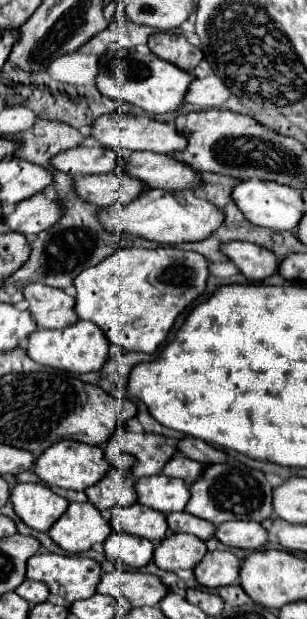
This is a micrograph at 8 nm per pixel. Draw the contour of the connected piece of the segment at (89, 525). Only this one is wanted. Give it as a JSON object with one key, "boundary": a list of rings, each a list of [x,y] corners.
{"boundary":[[[90,502],[70,504],[60,520],[50,528],[52,540],[66,552],[80,554],[112,534],[112,524]]]}

